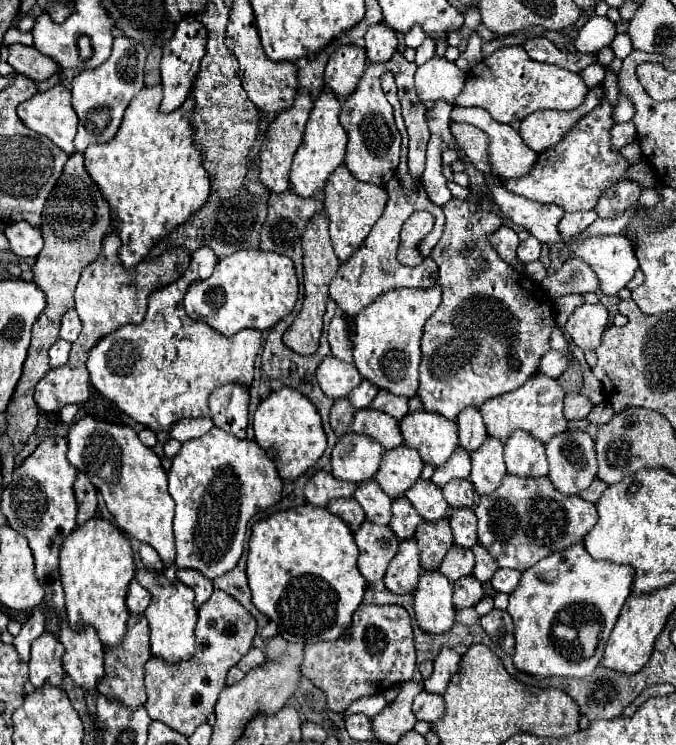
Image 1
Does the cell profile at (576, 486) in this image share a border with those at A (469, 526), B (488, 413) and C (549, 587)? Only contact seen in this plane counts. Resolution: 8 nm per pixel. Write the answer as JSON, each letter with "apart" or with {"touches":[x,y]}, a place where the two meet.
{"A":"apart","B":{"touches":[555,435]},"C":"apart"}

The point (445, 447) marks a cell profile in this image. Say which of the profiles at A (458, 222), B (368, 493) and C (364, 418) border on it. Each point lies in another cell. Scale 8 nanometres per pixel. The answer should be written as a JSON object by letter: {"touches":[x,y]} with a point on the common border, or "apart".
{"A":{"touches":[439,414]},"B":"apart","C":{"touches":[400,432]}}

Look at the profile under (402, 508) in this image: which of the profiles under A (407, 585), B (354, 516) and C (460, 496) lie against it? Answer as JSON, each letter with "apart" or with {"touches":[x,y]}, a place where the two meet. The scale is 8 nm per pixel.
{"A":{"touches":[406,539]},"B":"apart","C":"apart"}

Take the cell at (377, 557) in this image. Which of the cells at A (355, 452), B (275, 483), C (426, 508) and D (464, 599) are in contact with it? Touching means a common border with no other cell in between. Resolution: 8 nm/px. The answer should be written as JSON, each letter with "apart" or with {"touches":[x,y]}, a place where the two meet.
{"A":"apart","B":"apart","C":"apart","D":"apart"}

